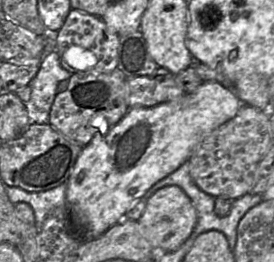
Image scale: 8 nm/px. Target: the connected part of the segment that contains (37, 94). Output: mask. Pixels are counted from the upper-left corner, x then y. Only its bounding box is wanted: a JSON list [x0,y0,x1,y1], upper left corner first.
[24,51,71,123]

